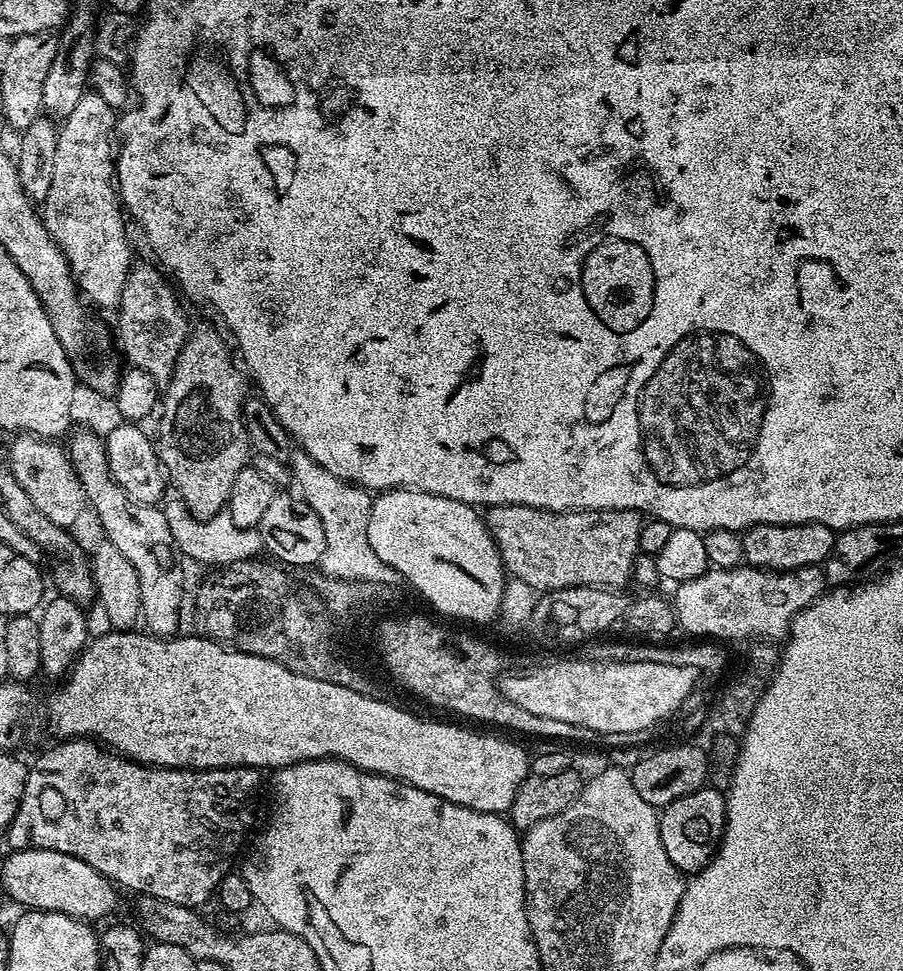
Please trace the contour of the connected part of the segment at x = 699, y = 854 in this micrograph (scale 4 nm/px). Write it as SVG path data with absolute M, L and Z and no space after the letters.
M705 786L670 802L659 813L662 847L666 850L666 858L674 862L674 866L682 874L695 874L703 870L712 861L720 839L724 837L726 822L725 793L713 786Z

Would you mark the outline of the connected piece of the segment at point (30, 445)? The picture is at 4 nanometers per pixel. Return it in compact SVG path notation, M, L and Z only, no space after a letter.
M20 434L15 437L12 449L8 452L7 463L14 478L18 478L18 486L50 518L50 522L72 526L80 516L80 507L85 507L84 488L72 468L68 453L59 443L45 442L34 435Z

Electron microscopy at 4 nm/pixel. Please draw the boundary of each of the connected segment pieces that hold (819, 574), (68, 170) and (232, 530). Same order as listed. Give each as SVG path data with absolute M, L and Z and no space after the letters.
M743 564L730 569L710 568L698 578L683 581L675 588L677 590L674 598L672 597L672 605L675 610L677 625L680 630L683 629L696 635L693 637L707 636L716 640L725 640L724 638L730 640L766 639L770 642L778 642L787 637L793 618L827 591L828 583L823 569L819 565L797 568L792 572L778 573Z
M95 90L85 91L84 96L78 98L78 106L74 106L74 110L70 110L70 114L63 117L59 125L54 178L51 179L49 193L42 203L42 219L46 230L54 238L64 257L68 259L72 278L76 282L76 287L80 289L83 299L89 305L97 304L100 308L112 308L112 310L119 309L120 295L129 281L127 280L128 259L132 256L131 250L128 249L128 240L124 237L126 216L122 211L116 182L114 129L117 124L117 113Z
M173 500L162 506L162 511L170 532L174 535L177 551L184 557L200 562L212 564L215 567L224 567L228 564L236 564L238 561L255 559L263 551L259 529L240 528L235 526L233 518L227 511L219 512L218 515L208 520L200 521L189 514L189 510L179 500Z

